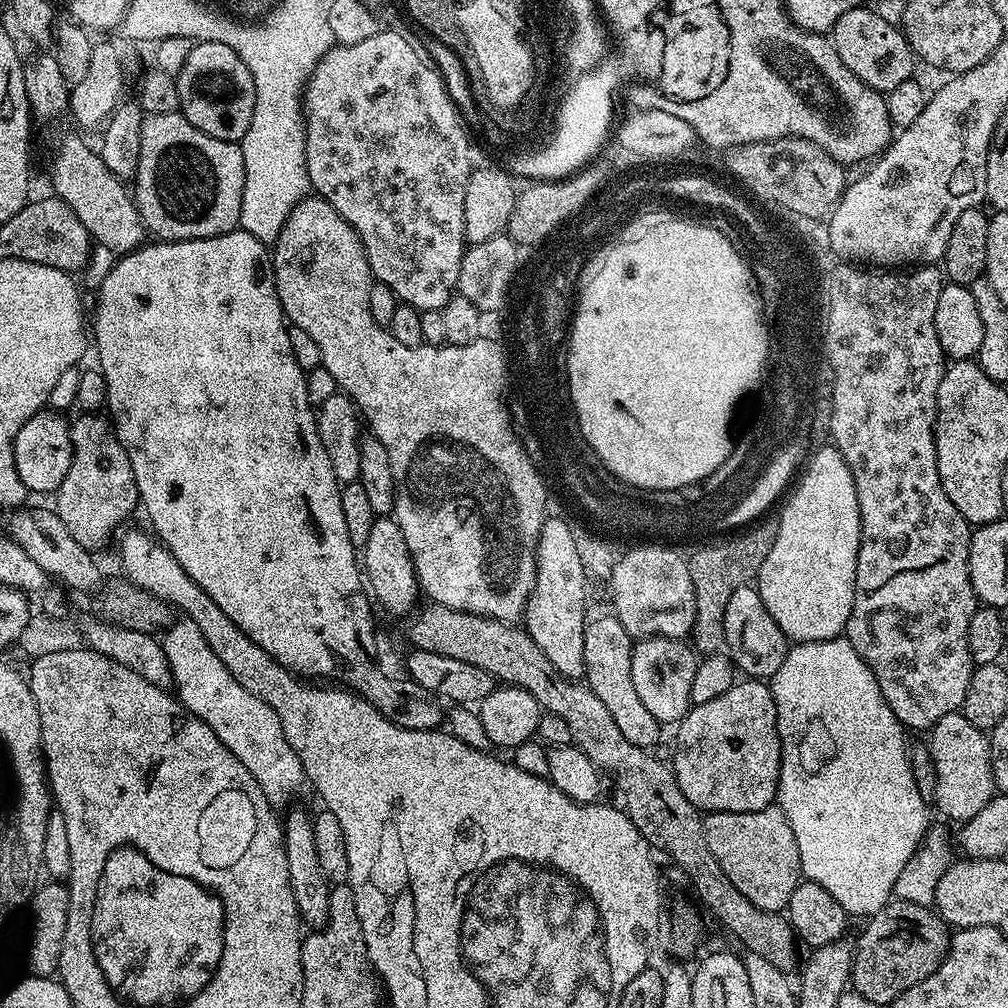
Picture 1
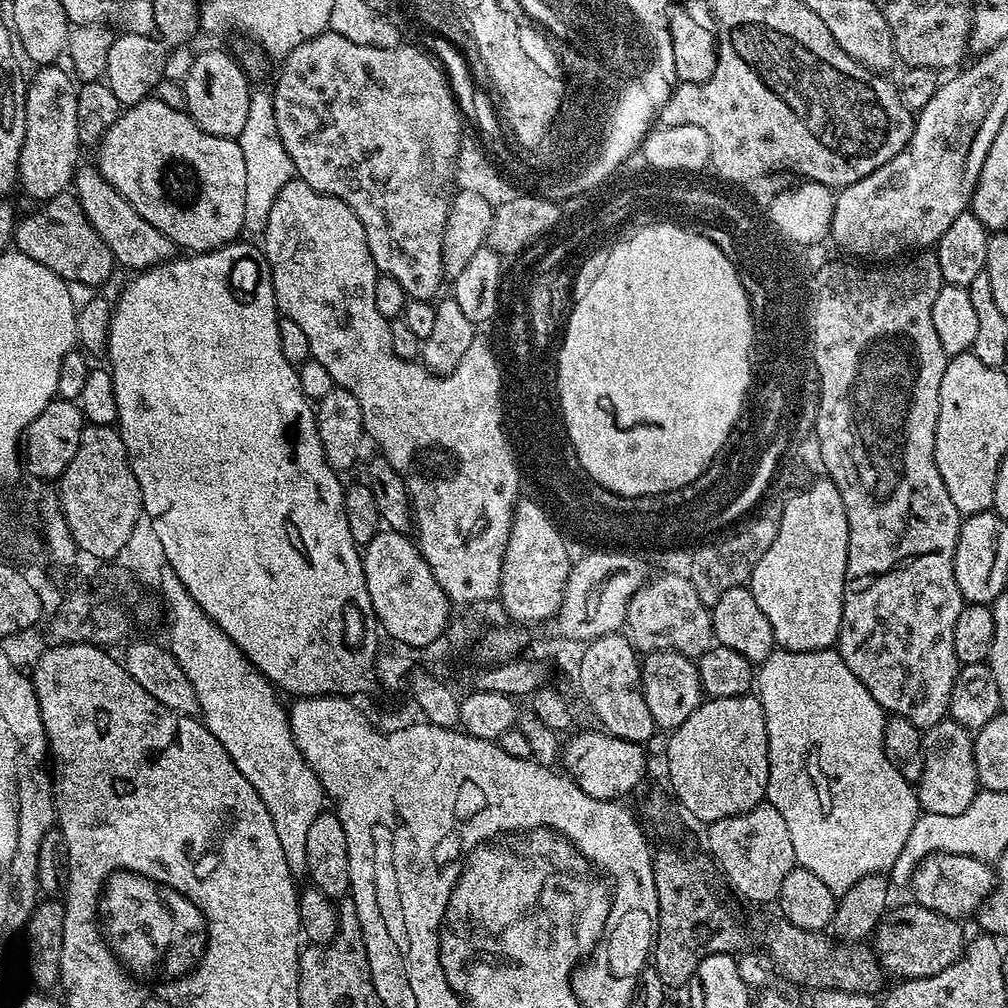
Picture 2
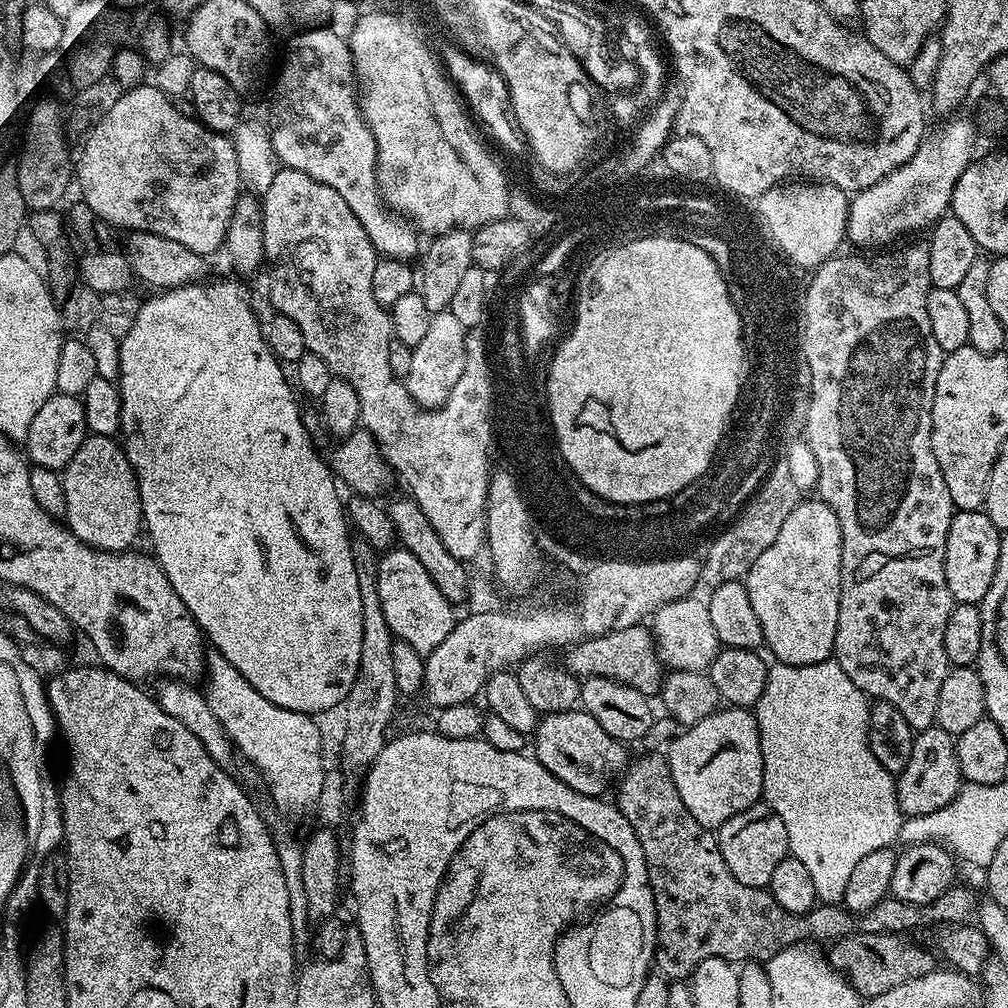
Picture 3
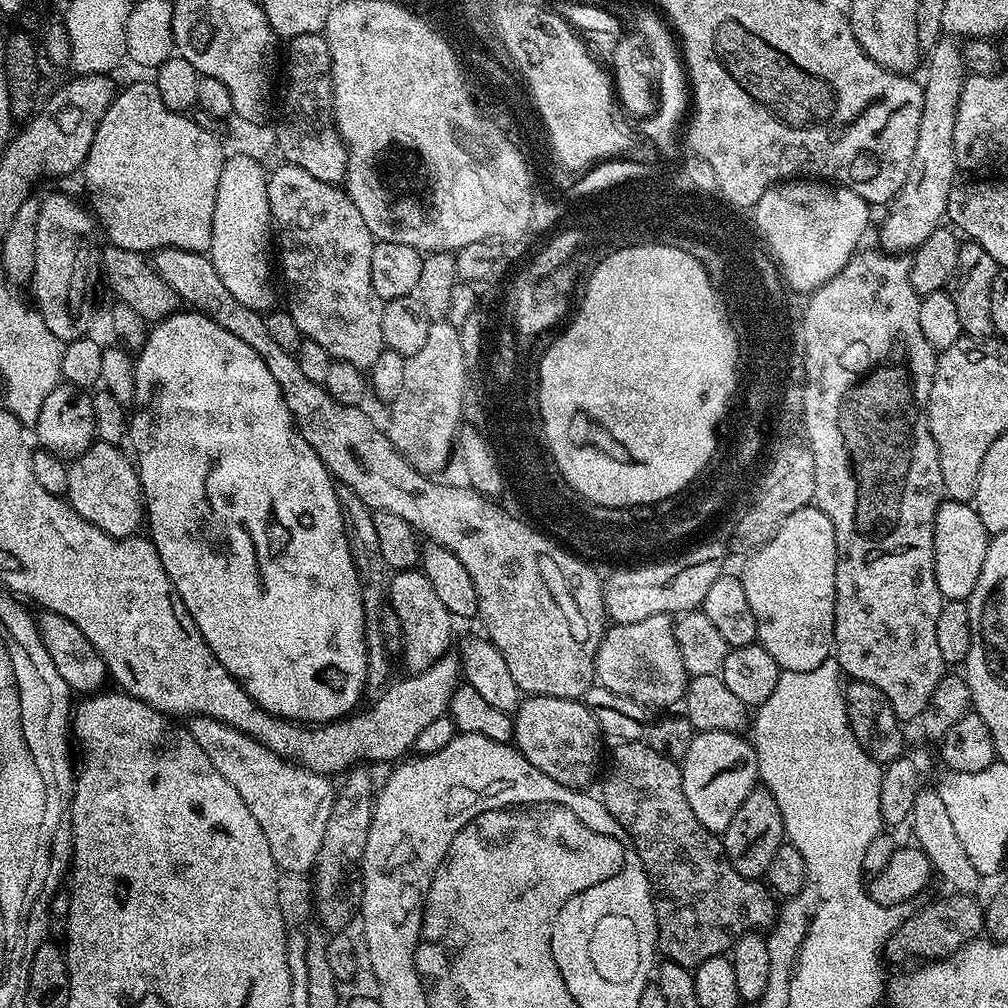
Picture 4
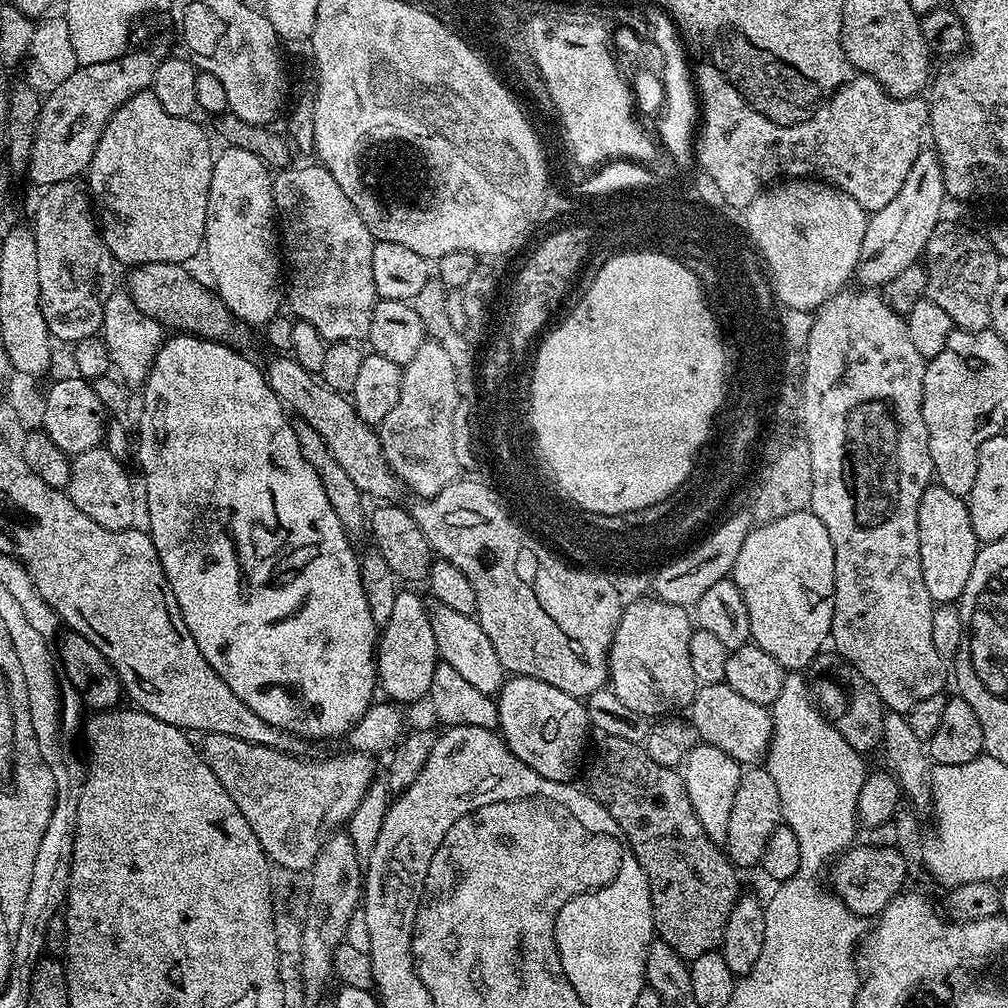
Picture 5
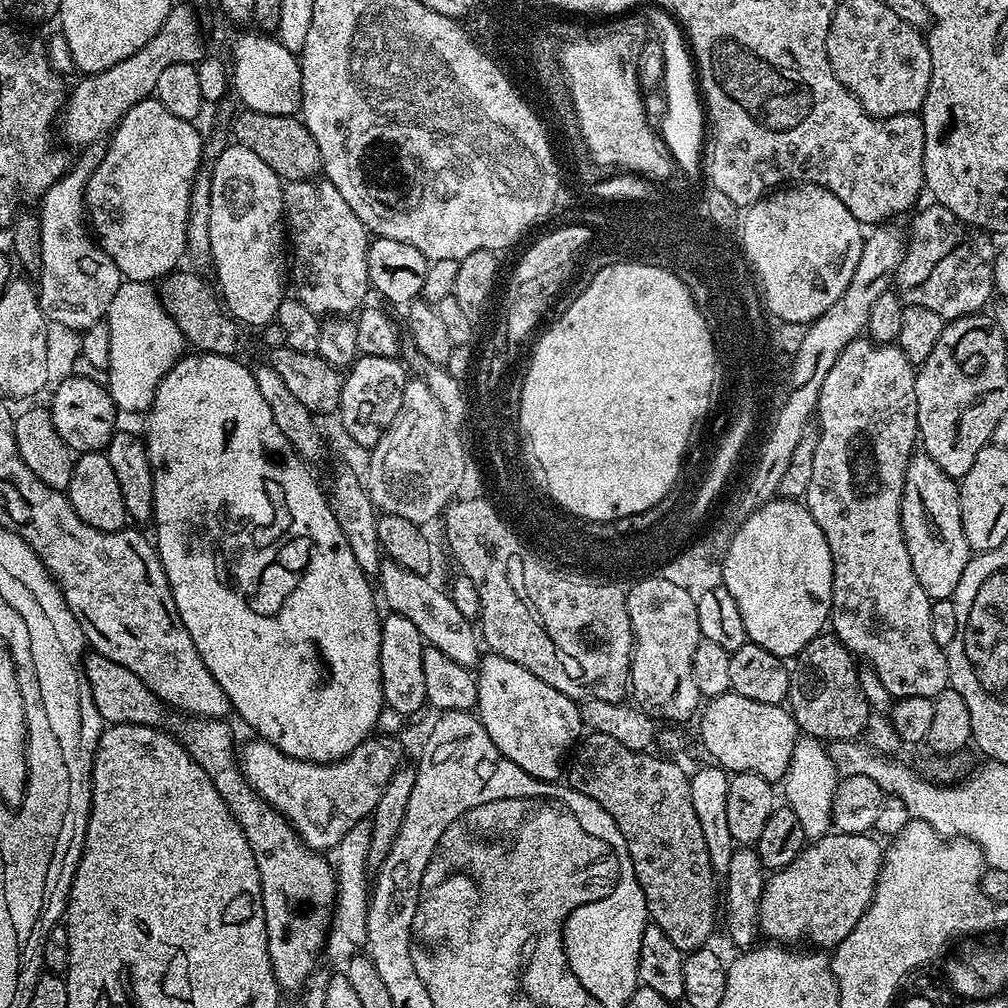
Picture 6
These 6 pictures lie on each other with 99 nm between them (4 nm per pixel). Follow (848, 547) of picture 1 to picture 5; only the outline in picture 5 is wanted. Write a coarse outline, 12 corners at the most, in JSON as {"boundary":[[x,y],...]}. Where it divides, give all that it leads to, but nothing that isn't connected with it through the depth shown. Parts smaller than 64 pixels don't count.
{"boundary":[[805,510],[730,576],[751,643],[807,669],[832,635],[834,546]]}

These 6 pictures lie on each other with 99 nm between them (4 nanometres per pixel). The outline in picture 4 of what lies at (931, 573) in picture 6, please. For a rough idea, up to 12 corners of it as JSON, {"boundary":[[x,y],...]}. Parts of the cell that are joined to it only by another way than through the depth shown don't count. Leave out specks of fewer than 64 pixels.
{"boundary":[[946,498],[934,518],[934,578],[967,601],[990,534],[971,503]]}

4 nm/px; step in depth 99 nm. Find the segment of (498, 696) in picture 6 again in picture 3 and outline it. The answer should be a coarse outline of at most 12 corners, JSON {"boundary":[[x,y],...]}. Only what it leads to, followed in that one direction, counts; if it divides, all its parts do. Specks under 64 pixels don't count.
{"boundary":[[583,710],[537,723],[536,761],[578,794],[603,797],[627,747]]}

